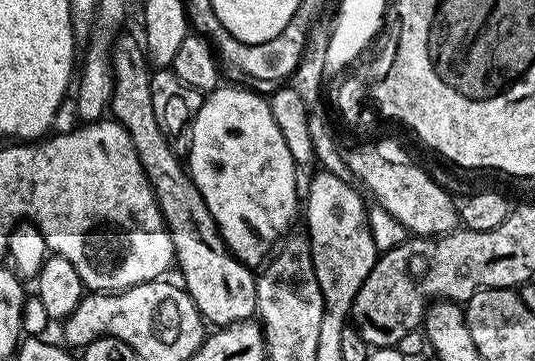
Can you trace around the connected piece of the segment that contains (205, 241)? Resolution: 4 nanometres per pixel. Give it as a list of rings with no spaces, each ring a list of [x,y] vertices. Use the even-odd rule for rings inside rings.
[[[119,34],[114,40],[114,49],[110,52],[110,64],[114,70],[114,88],[109,114],[126,130],[128,137],[132,137],[132,145],[136,149],[136,155],[140,157],[140,165],[154,191],[154,200],[158,202],[162,219],[166,222],[166,228],[170,230],[176,267],[177,270],[182,270],[181,282],[184,284],[184,289],[192,297],[196,309],[211,328],[231,327],[233,323],[253,320],[258,313],[255,272],[230,252],[224,237],[218,232],[216,221],[200,189],[196,189],[194,180],[190,178],[183,160],[176,153],[172,153],[172,145],[168,145],[168,137],[164,137],[164,132],[160,130],[160,124],[156,121],[156,112],[152,110],[152,85],[150,84],[152,64],[146,57],[143,44],[137,38],[134,40],[132,36],[126,34]]]

